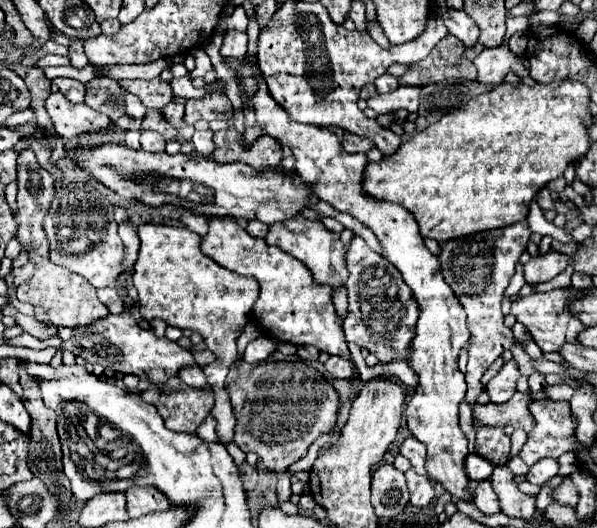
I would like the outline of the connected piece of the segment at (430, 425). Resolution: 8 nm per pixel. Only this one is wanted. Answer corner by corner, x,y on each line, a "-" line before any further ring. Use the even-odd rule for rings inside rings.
257,77
259,89
255,97
243,101
251,101
257,123
265,127
265,133
275,137
279,143
289,145
295,159
297,159
297,173
301,181
311,187
311,193
321,201
327,201
335,211
349,213
351,217
359,219
365,227
369,227
385,249
385,257
397,265
403,275
403,281
411,287
415,299
419,301
419,321
417,321
417,335
411,345
411,359
409,365
419,375
419,387
415,389
411,401
407,403
405,417
407,427
413,437
417,437
427,447
427,473
437,483
443,485
445,491
459,499
471,499
471,493
465,489
469,479
465,475
465,457
467,457
467,437
459,427
459,413
457,407
465,397
467,385
463,373
457,369
457,353
469,341
469,329
465,325
465,313
459,305
455,293
445,283
439,261
431,251
425,247
419,227
413,215
403,209
401,205
393,205
387,201
375,201
365,197
361,189
363,167
367,165
367,157
363,153
349,155
341,147
343,131
339,127
313,127
289,121
289,115
275,105
275,99
267,93
267,85
261,77

